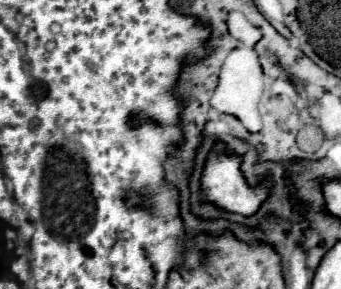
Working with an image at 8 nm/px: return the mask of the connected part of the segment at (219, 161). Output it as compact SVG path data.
M216 144L216 150L208 156L208 162L202 174L202 200L210 200L216 206L230 212L252 216L262 204L262 200L268 196L268 190L270 190L270 182L264 182L258 188L250 188L240 174L240 160L236 156L226 156L222 150L222 144Z

